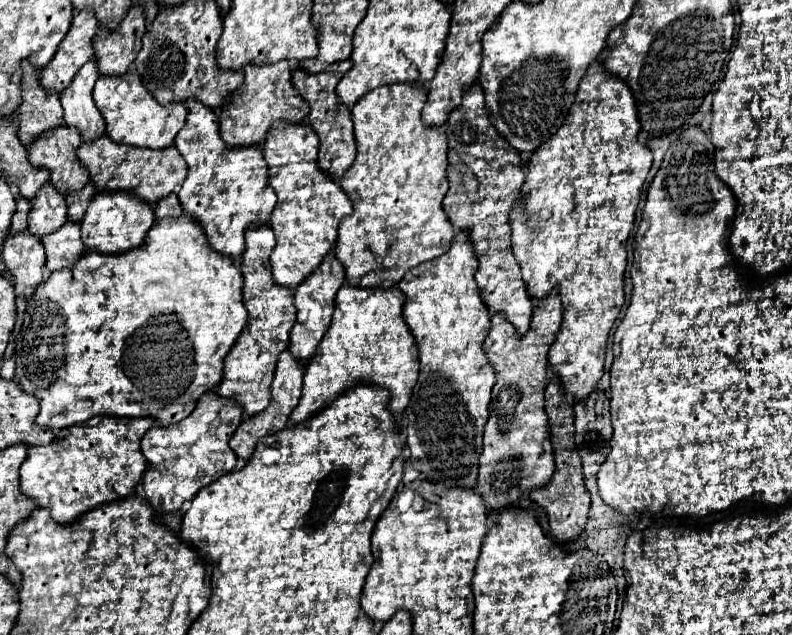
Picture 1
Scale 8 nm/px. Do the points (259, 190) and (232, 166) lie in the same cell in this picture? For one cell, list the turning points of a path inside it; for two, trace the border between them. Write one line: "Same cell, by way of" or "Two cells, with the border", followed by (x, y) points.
Same cell, by way of (246, 183)

